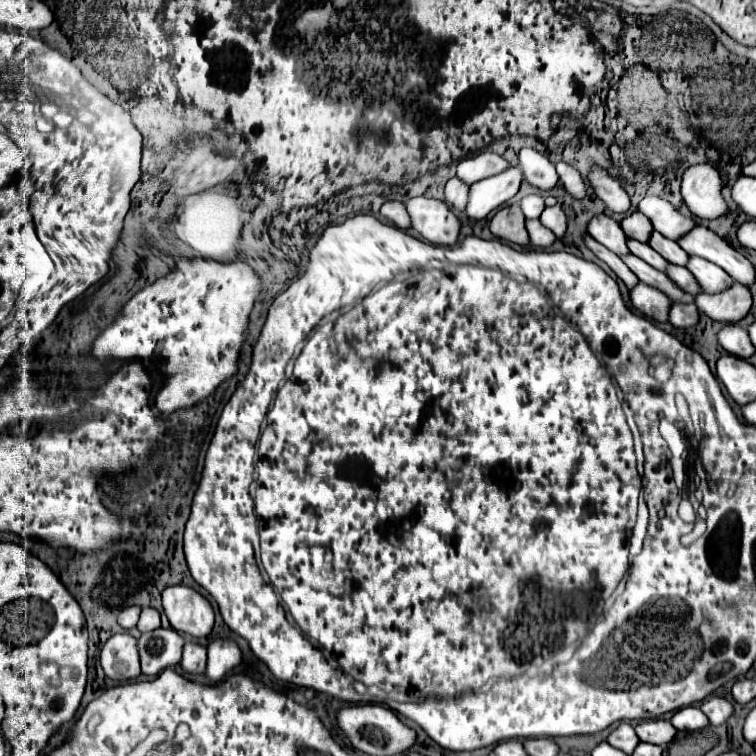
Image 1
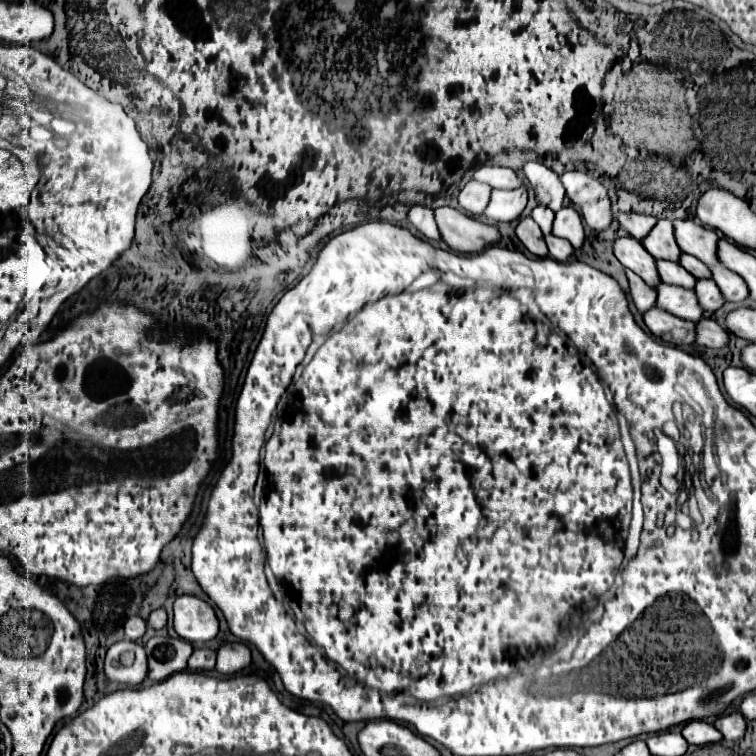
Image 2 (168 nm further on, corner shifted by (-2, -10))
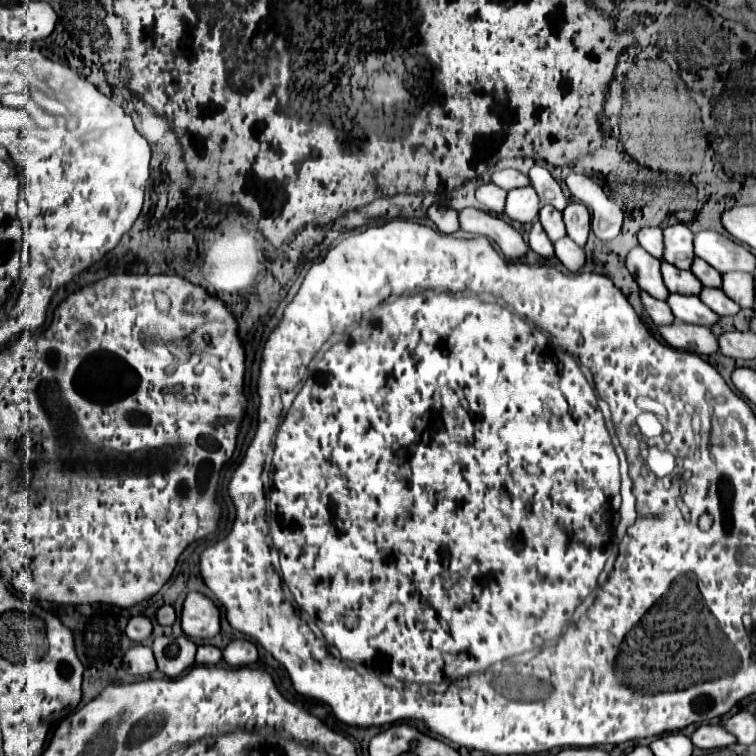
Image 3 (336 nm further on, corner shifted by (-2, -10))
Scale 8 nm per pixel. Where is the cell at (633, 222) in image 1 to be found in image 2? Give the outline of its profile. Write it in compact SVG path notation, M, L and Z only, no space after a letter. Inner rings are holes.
M658 220L656 226L648 232L648 236L644 236L644 240L640 240L640 244L644 248L648 248L648 252L654 258L664 258L664 260L676 262L680 256L680 250L678 250L676 240L674 240L674 228L672 228L670 220Z

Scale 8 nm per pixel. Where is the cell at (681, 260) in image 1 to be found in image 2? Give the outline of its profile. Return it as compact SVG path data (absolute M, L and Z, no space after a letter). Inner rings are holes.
M680 254L678 264L684 266L694 278L710 278L710 270L708 270L708 266L706 266L704 262L700 262L698 258L690 256L690 254Z

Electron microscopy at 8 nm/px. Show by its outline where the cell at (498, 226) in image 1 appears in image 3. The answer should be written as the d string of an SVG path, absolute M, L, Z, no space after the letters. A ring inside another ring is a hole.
M534 222L532 232L530 232L530 248L538 252L542 258L552 258L554 256L554 246L550 246L550 240L542 228L540 222Z

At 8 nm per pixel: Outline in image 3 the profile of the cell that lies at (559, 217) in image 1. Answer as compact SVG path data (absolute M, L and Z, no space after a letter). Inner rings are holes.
M570 202L564 208L564 224L568 230L568 236L578 244L584 246L590 234L590 212L580 202Z

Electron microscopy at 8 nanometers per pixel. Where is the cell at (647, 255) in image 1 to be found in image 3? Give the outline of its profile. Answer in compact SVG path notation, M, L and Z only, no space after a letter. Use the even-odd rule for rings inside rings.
M662 262L662 276L664 276L664 284L674 294L694 294L694 296L698 296L700 290L702 290L702 282L692 272L676 270L676 266L672 266L668 262Z

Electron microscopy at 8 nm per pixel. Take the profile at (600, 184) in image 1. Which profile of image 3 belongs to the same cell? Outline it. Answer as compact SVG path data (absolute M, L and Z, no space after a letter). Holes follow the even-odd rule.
M642 228L638 232L638 242L640 246L650 252L654 258L664 262L664 238L662 238L662 228Z

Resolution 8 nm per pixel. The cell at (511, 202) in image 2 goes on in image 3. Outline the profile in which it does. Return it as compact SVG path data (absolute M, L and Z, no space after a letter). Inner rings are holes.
M534 186L514 188L514 190L508 192L504 214L510 220L522 222L522 224L536 222L538 220L538 212L540 212L540 198L538 198Z

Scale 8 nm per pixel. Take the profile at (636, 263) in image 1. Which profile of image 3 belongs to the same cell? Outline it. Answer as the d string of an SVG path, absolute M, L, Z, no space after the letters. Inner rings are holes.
M670 294L668 306L672 308L674 316L686 324L702 324L702 326L710 328L720 320L720 316L716 312L712 312L698 296Z

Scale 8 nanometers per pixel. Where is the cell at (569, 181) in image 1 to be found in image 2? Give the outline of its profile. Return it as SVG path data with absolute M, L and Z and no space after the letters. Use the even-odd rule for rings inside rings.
M566 172L560 176L566 196L578 208L580 216L592 230L604 230L612 222L610 200L606 188L584 172Z

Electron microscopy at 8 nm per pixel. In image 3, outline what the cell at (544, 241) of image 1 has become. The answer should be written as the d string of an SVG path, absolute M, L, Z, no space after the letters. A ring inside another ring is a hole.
M562 238L554 244L556 258L570 270L570 272L580 272L584 262L586 262L586 252L584 248L576 246L570 238Z

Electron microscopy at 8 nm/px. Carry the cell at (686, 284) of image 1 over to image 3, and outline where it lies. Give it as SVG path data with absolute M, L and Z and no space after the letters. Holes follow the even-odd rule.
M704 288L700 292L700 300L720 316L736 316L740 312L740 306L732 302L722 290L716 290L716 288Z

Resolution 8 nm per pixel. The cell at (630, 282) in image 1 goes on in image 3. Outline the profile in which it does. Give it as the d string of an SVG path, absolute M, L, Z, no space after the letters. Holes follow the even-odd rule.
M642 292L642 304L644 304L644 308L646 308L646 312L648 312L648 316L652 318L654 324L662 326L662 324L672 324L674 322L674 314L672 314L672 310L668 310L666 302L656 300L650 294Z

